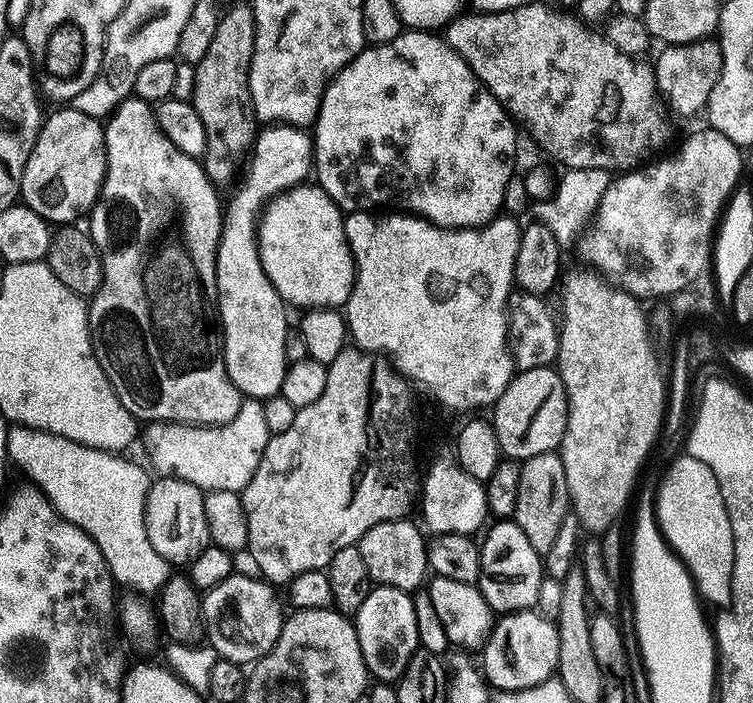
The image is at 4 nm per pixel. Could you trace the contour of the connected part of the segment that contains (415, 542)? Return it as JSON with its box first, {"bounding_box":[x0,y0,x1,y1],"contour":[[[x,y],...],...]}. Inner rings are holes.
{"bounding_box":[358,518,430,594],"contour":[[[408,518],[387,520],[370,530],[366,530],[364,537],[358,541],[362,562],[366,564],[368,579],[373,585],[397,588],[412,594],[425,583],[430,572],[428,544],[421,525],[419,523],[416,523],[417,525],[411,524],[410,521],[411,519]]]}

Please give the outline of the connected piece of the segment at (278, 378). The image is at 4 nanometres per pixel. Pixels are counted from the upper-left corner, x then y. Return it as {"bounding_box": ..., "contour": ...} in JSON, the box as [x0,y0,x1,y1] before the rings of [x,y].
{"bounding_box":[216,127,314,402],"contour":[[[265,127],[257,135],[246,172],[247,168],[244,185],[233,194],[229,204],[227,201],[222,212],[220,245],[216,247],[216,295],[228,376],[245,397],[263,402],[277,395],[282,386],[286,367],[284,347],[290,324],[284,313],[284,299],[276,293],[270,278],[266,278],[266,270],[260,262],[258,211],[266,198],[295,188],[309,179],[314,168],[313,137],[302,128]]]}

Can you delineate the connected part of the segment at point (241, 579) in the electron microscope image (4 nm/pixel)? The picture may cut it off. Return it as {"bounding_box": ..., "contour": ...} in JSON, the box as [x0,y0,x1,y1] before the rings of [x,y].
{"bounding_box":[202,576,286,666],"contour":[[[227,576],[202,596],[207,643],[217,652],[219,659],[229,660],[241,666],[251,666],[263,658],[274,646],[274,642],[278,642],[278,634],[286,619],[286,612],[280,609],[280,600],[276,597],[277,589],[267,580],[252,576]]]}

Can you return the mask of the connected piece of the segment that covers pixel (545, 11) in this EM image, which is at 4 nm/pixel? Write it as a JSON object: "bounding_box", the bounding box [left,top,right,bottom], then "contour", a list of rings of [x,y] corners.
{"bounding_box":[446,2,668,174],"contour":[[[526,2],[517,8],[505,12],[485,12],[483,14],[465,15],[457,18],[447,25],[446,39],[448,44],[457,52],[474,70],[474,74],[484,83],[484,87],[496,95],[497,102],[508,111],[517,125],[522,126],[536,139],[536,144],[544,152],[549,152],[558,163],[564,164],[565,169],[572,168],[604,168],[609,174],[624,174],[629,170],[636,170],[645,162],[653,159],[652,152],[656,152],[664,144],[668,136],[668,116],[666,104],[658,95],[656,74],[651,63],[643,64],[643,59],[633,58],[625,52],[619,52],[599,31],[591,32],[585,21],[572,16],[568,12],[559,12],[548,4],[532,4]]]}

